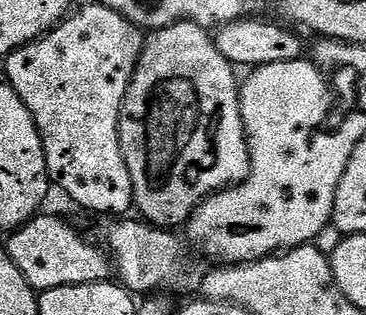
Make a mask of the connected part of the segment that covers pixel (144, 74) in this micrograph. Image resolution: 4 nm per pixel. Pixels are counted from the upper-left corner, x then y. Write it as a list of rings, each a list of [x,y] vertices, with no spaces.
[[[187,20],[171,21],[163,30],[153,31],[145,39],[142,54],[138,58],[138,66],[134,69],[134,75],[130,86],[124,96],[124,104],[120,112],[120,124],[118,135],[124,152],[124,160],[128,164],[128,172],[132,176],[132,188],[134,189],[134,204],[139,214],[151,226],[163,228],[182,228],[194,215],[194,210],[210,194],[218,190],[227,190],[229,186],[236,186],[243,182],[250,174],[250,145],[246,142],[246,129],[242,119],[240,108],[240,78],[237,78],[236,67],[218,51],[217,41],[212,37],[211,31],[204,26],[198,26]]]

